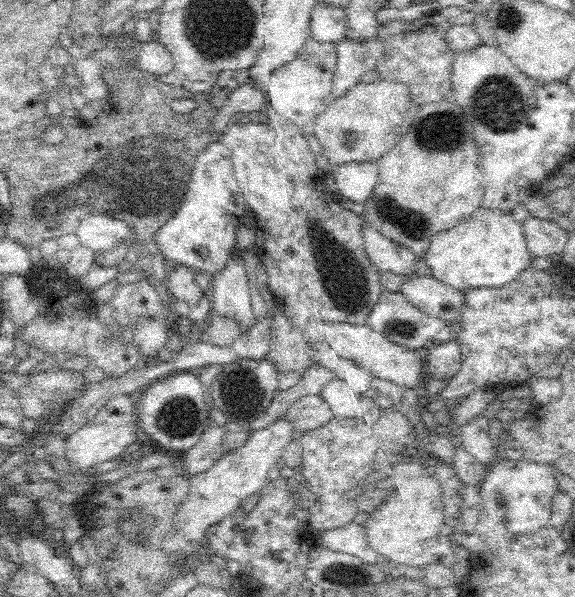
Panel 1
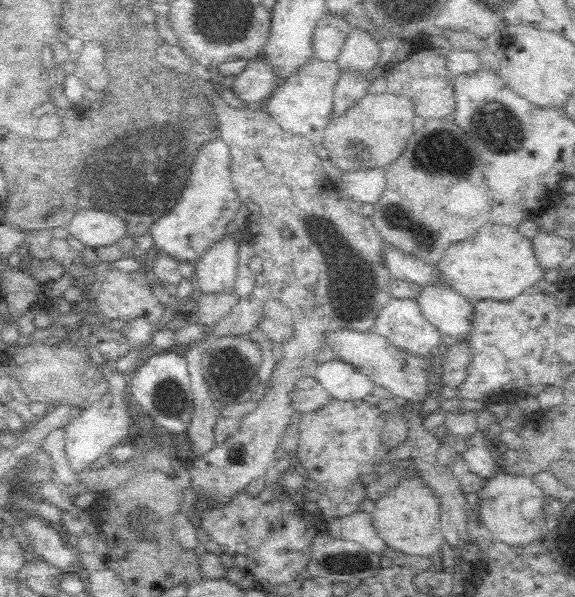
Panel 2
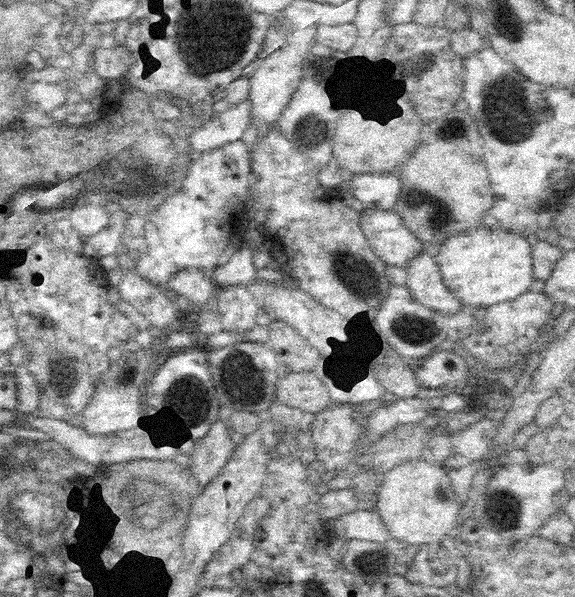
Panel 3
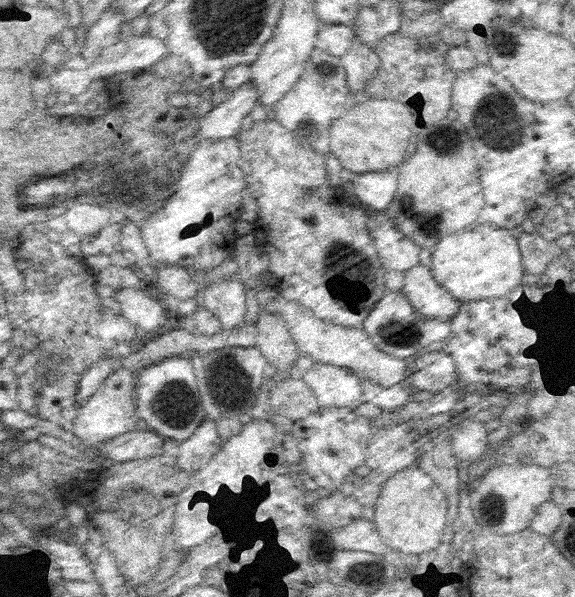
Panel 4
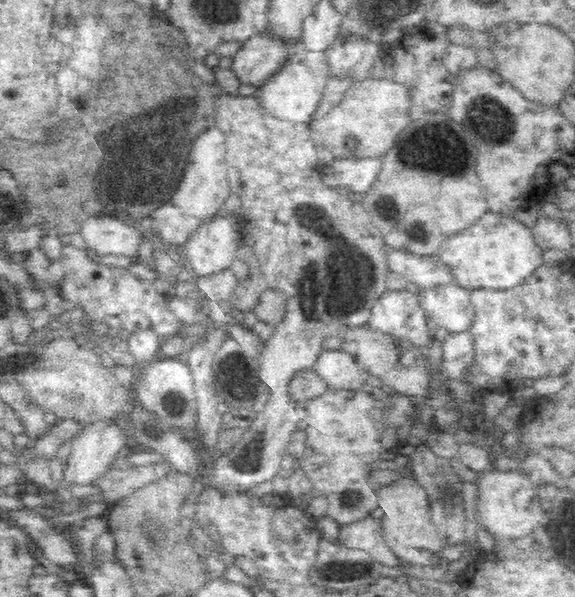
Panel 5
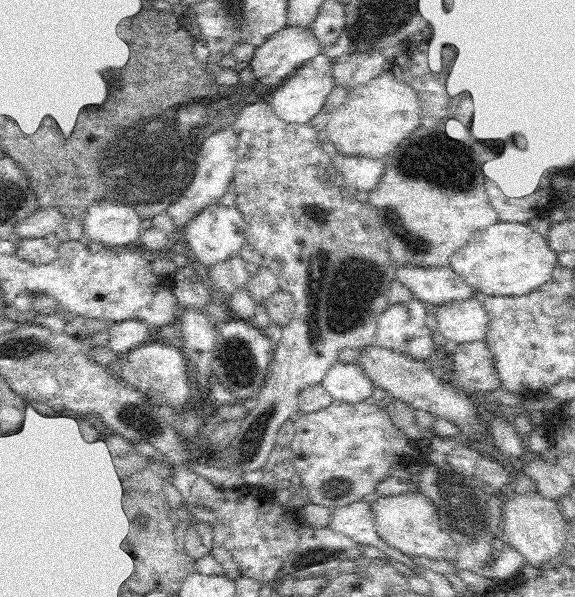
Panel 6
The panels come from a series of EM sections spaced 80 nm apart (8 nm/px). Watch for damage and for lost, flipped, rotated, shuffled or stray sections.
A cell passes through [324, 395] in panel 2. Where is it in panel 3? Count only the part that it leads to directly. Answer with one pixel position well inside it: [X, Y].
[304, 391]

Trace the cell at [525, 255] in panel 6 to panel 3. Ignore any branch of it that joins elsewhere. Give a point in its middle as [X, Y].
[490, 267]

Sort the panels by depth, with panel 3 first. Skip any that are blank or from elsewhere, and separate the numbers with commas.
3, 4, 1, 2, 5, 6

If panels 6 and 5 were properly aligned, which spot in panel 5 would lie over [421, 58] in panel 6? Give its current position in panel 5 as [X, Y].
[417, 52]

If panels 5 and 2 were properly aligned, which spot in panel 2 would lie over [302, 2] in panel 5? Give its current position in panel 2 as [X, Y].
[309, 11]

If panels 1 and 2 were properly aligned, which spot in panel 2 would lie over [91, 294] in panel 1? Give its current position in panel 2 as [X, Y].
[81, 281]

